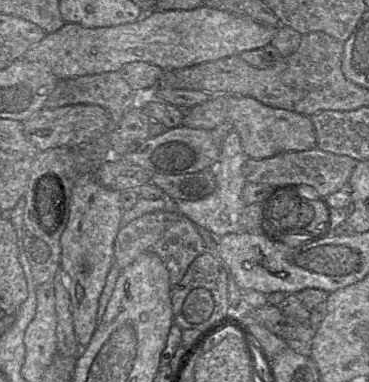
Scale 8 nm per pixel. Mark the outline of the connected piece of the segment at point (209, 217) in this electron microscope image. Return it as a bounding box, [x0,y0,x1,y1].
[121,131,248,238]

